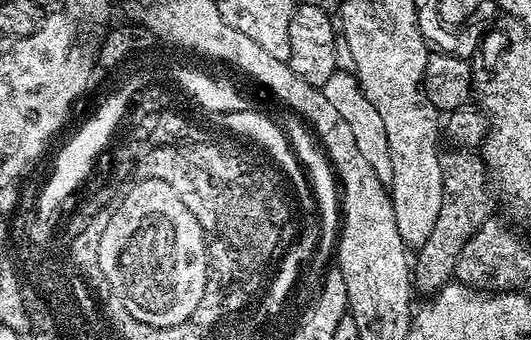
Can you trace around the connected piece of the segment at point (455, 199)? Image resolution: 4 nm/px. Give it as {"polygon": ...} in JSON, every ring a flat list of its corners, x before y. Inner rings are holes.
{"polygon":[[448,148,441,153,440,163,442,164,442,208,438,211,438,220,434,224,434,229,430,231,430,236,426,244,422,244,414,254,414,286,420,290,424,296,431,296,442,287,453,281,456,273,456,257,462,252,466,240,474,236,474,232,493,213,492,194,488,191,490,187,490,175,488,168,484,164,483,157,479,153,471,150,459,148]]}

